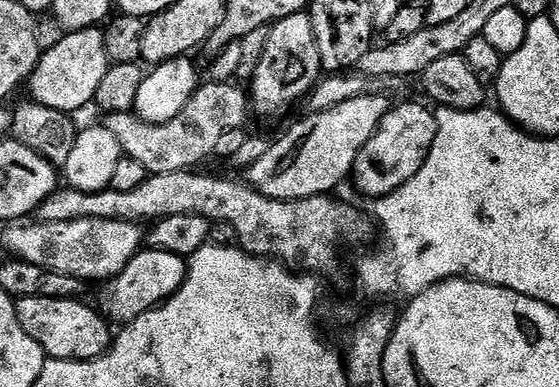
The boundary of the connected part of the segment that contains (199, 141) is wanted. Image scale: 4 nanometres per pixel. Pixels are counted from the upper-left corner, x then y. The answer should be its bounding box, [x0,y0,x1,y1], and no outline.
[104,80,252,175]

